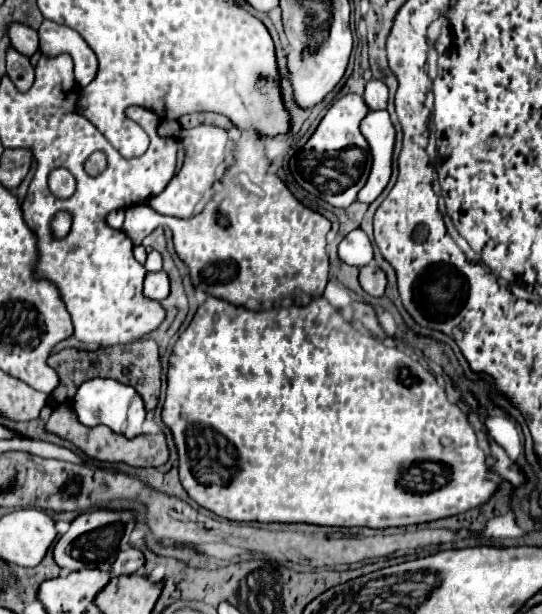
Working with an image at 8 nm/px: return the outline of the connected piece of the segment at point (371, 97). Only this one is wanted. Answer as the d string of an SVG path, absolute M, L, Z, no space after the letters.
M370 80L364 90L364 102L370 110L384 110L388 102L388 88L382 80Z

